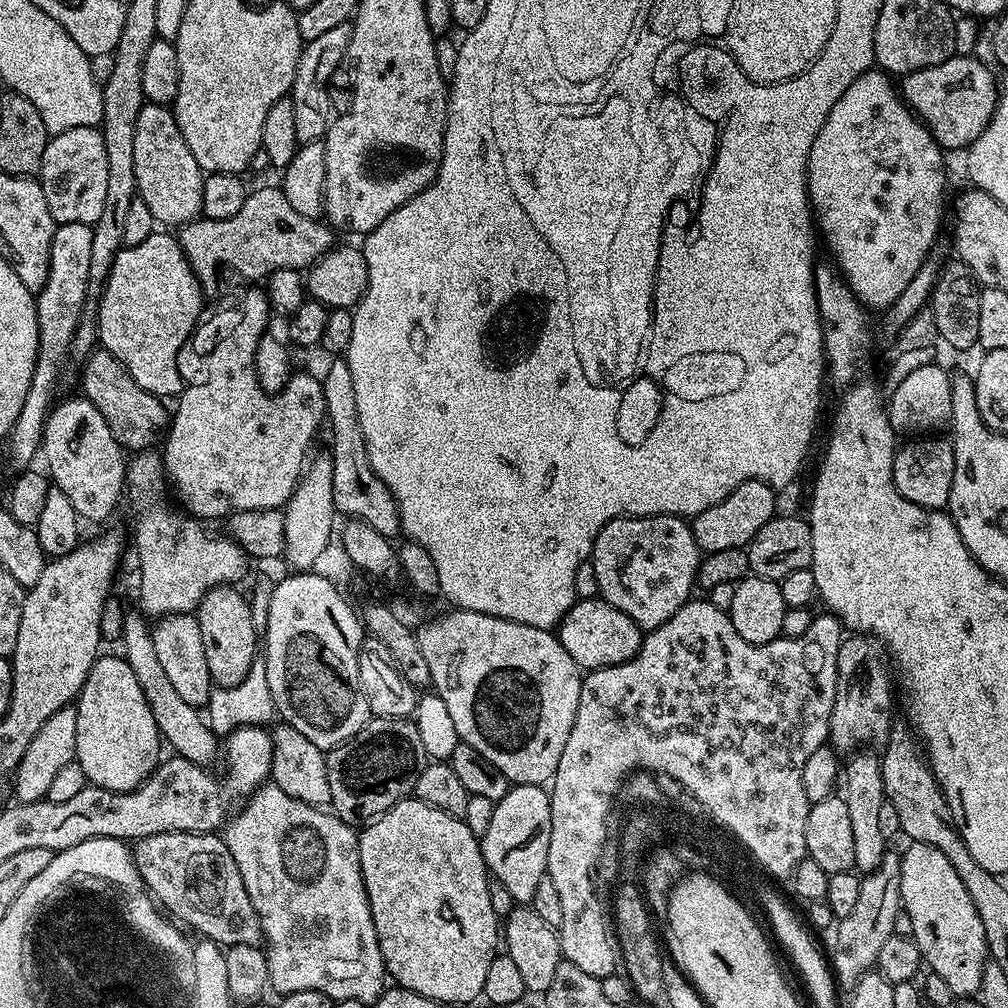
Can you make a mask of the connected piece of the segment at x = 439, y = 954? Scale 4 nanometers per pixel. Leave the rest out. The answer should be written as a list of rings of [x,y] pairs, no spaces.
[[[415,798],[400,800],[390,810],[386,810],[381,816],[375,817],[372,823],[367,825],[359,833],[360,845],[358,846],[358,858],[362,866],[362,882],[366,886],[366,898],[370,902],[370,914],[374,918],[374,930],[378,934],[378,946],[382,950],[384,959],[384,971],[392,976],[399,987],[406,990],[414,990],[414,994],[422,994],[422,998],[434,998],[438,1002],[454,1002],[458,1006],[464,1006],[471,1000],[480,1000],[484,995],[486,986],[486,974],[489,973],[490,964],[498,955],[498,917],[494,914],[494,906],[490,906],[490,873],[484,864],[484,855],[480,849],[479,839],[470,826],[465,824],[458,816],[451,816],[426,802]]]

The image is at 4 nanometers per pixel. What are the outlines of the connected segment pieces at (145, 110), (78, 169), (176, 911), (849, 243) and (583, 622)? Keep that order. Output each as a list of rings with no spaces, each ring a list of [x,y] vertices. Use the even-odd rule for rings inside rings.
[[[144,103],[138,122],[134,122],[134,178],[136,196],[146,202],[157,225],[183,226],[201,215],[205,175],[198,162],[194,162],[182,130],[178,130],[175,111],[162,104]]]
[[[78,126],[74,130],[66,130],[62,134],[51,137],[42,154],[42,166],[38,179],[42,186],[42,194],[46,194],[46,206],[50,206],[50,214],[57,224],[82,222],[96,224],[102,214],[102,206],[106,206],[106,142],[102,138],[99,127],[87,128]]]
[[[172,831],[166,834],[154,834],[148,838],[135,841],[133,860],[141,875],[148,878],[152,886],[164,900],[168,914],[178,920],[184,916],[188,928],[200,932],[203,939],[214,941],[222,948],[230,945],[254,945],[263,943],[261,920],[254,910],[246,886],[242,880],[233,854],[226,846],[221,835],[215,833]]]
[[[869,70],[863,72],[834,102],[826,122],[822,122],[822,130],[818,130],[818,138],[814,138],[814,146],[810,146],[810,158],[808,159],[808,202],[814,213],[815,223],[818,225],[818,232],[824,235],[824,240],[828,243],[828,248],[832,251],[831,259],[835,267],[844,278],[845,284],[856,296],[856,299],[864,305],[865,309],[880,308],[887,310],[906,290],[910,278],[918,274],[922,262],[933,251],[932,243],[936,240],[936,235],[940,232],[940,211],[944,208],[944,156],[940,144],[930,134],[930,130],[916,116],[916,113],[904,103],[903,96],[900,95],[897,85],[883,71]]]
[[[599,598],[594,600],[577,599],[569,612],[560,619],[558,635],[566,654],[582,670],[595,670],[606,666],[618,666],[634,658],[640,649],[642,629],[622,610],[610,606],[610,602]]]

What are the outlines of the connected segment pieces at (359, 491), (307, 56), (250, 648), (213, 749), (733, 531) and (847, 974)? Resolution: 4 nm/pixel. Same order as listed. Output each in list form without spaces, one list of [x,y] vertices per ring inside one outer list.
[[[336,358],[327,376],[320,382],[326,416],[330,424],[330,459],[334,504],[337,513],[351,519],[365,520],[380,534],[393,539],[400,531],[400,515],[392,491],[374,474],[366,450],[365,435],[358,420],[358,406],[354,395],[354,380],[347,359]]]
[[[346,23],[342,26],[334,26],[334,30],[321,34],[303,45],[290,93],[290,99],[294,102],[294,130],[298,130],[298,138],[301,142],[323,140],[328,132],[328,126],[334,119],[328,83],[331,82],[332,75],[339,70],[340,63],[345,63],[351,37],[352,25]]]
[[[236,586],[215,588],[202,598],[195,610],[198,627],[202,629],[202,647],[206,653],[206,666],[217,688],[238,686],[248,673],[258,655],[258,637],[254,630],[249,597]]]
[[[125,611],[119,643],[124,644],[122,649],[124,661],[128,663],[130,670],[134,670],[134,678],[138,678],[138,686],[142,686],[142,694],[146,694],[150,714],[154,714],[154,722],[167,747],[169,744],[175,755],[186,758],[190,762],[211,765],[211,760],[215,756],[217,759],[218,756],[218,736],[213,732],[208,720],[194,706],[190,706],[190,702],[185,702],[174,690],[170,678],[166,678],[162,662],[158,662],[158,654],[154,650],[152,628],[139,611]]]
[[[747,480],[732,490],[720,504],[710,506],[710,510],[702,510],[697,516],[691,517],[690,523],[694,542],[700,547],[701,553],[717,552],[718,550],[747,549],[748,543],[777,515],[777,489],[771,488],[761,480]]]
[[[889,850],[884,853],[882,862],[861,879],[862,891],[858,894],[858,903],[851,914],[839,920],[839,939],[830,951],[830,967],[834,973],[835,983],[841,989],[851,990],[866,973],[873,971],[878,962],[878,953],[886,938],[894,935],[894,920],[902,909],[902,870],[900,869],[901,853]]]

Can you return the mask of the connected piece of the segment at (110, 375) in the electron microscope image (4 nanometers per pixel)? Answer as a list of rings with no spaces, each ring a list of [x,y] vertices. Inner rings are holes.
[[[93,350],[83,364],[84,373],[80,376],[80,384],[84,387],[82,395],[96,407],[102,418],[106,418],[106,426],[110,426],[110,434],[114,434],[120,447],[132,454],[151,449],[155,445],[152,443],[165,435],[170,424],[169,409],[168,412],[164,409],[165,401],[137,386],[126,366],[108,352]]]

